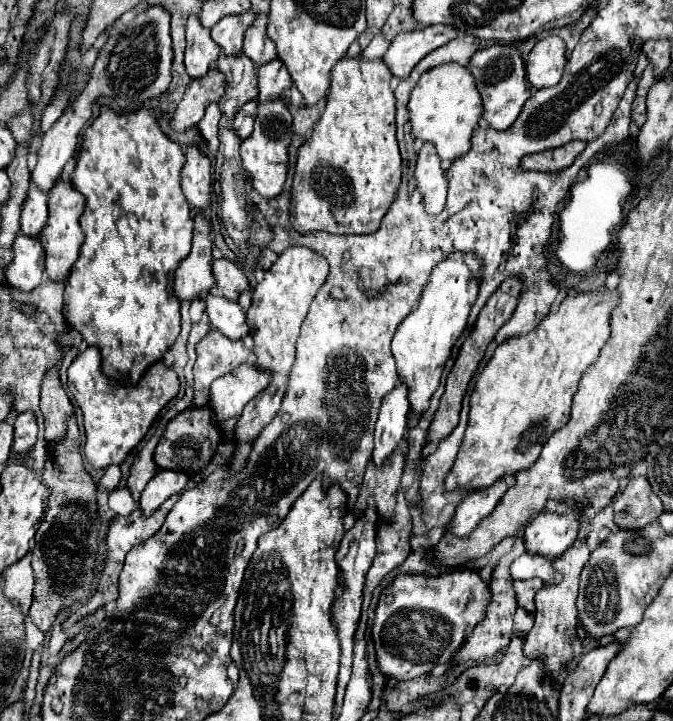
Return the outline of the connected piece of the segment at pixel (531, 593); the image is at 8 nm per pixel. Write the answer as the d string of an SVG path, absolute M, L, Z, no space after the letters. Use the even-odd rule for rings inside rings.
M537 578L537 580L515 580L515 592L517 592L517 604L521 608L525 608L527 612L535 612L535 604L533 604L533 598L535 598L535 592L543 588L543 582Z

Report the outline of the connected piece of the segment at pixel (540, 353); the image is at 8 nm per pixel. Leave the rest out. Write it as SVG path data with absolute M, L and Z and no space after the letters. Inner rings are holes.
M607 288L599 292L565 298L557 306L557 312L549 312L547 318L533 332L505 340L501 346L497 346L493 358L481 372L475 390L471 394L469 424L463 436L463 444L459 448L453 468L445 478L447 492L455 488L465 490L487 488L505 474L517 474L519 470L525 470L539 458L541 446L547 442L549 434L553 434L555 430L565 426L565 422L569 422L573 394L577 392L583 372L597 360L599 350L609 338L609 316L611 310L617 306L617 300L619 300L617 290Z

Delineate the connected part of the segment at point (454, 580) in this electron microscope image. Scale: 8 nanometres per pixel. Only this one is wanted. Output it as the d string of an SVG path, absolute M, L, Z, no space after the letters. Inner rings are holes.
M453 570L453 572L439 574L437 578L419 576L419 574L399 574L383 590L375 610L373 642L377 650L379 670L385 676L395 676L397 680L411 680L429 674L439 664L447 664L463 646L469 624L471 628L475 628L485 618L489 602L491 602L489 586L487 582L481 580L477 570Z

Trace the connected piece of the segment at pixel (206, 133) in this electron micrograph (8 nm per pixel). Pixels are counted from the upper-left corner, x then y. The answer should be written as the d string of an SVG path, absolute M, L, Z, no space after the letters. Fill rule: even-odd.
M213 102L213 104L207 106L205 116L203 116L203 120L199 122L199 132L201 132L201 136L205 138L209 152L217 152L217 146L219 146L219 138L217 138L219 120L221 120L221 112L219 112L217 104Z

